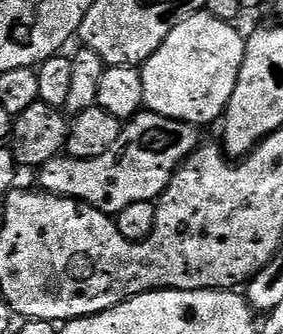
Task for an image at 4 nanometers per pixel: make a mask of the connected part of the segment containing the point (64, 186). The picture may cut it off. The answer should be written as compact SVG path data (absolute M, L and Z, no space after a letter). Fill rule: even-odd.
M144 109L124 126L121 137L117 137L117 145L101 153L101 157L50 159L38 172L38 186L49 195L87 203L104 216L114 217L121 209L137 205L137 201L158 200L180 165L200 147L199 131L194 123L161 117Z

